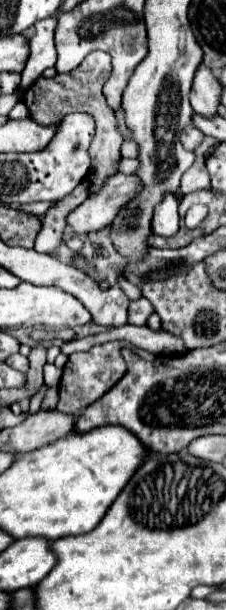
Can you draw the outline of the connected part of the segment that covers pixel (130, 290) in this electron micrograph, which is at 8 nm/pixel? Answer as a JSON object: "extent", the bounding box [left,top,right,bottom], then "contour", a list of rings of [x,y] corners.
{"extent":[119,276,142,300],"contour":[[[124,276],[119,277],[119,284],[123,292],[130,300],[136,300],[142,297],[142,293],[139,287],[131,284]]]}

